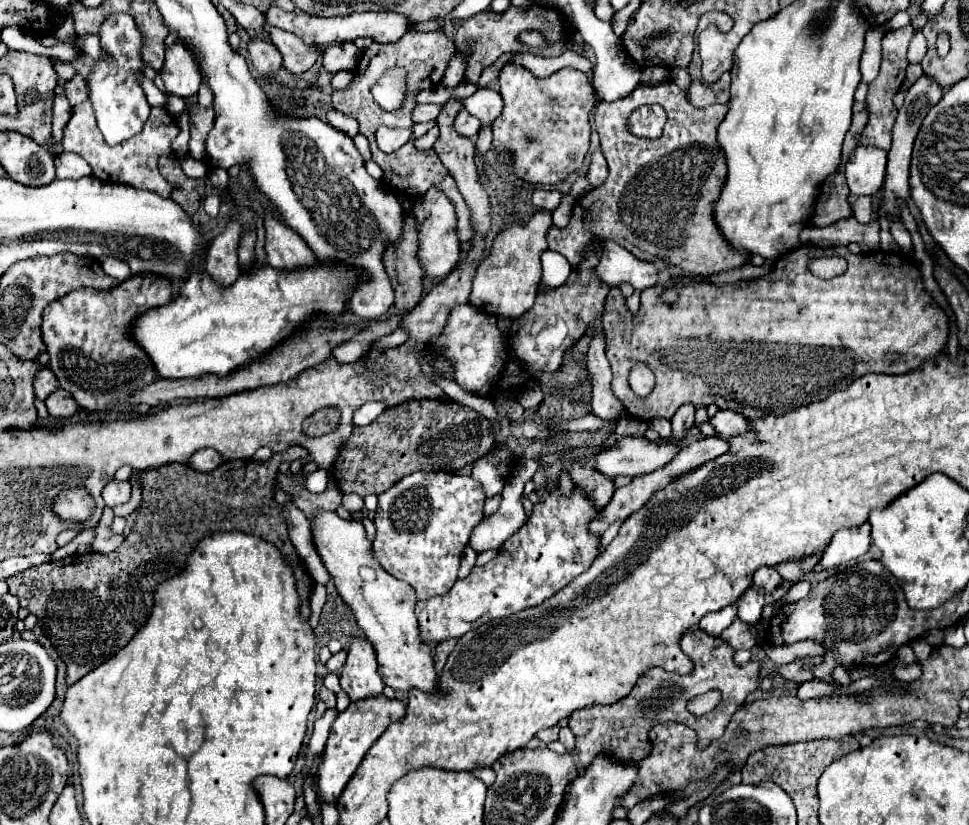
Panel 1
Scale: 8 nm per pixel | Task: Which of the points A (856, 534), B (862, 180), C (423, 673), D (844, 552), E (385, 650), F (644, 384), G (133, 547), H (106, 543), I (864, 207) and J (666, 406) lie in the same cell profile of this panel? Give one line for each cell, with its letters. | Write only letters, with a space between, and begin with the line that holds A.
A D
B
C E
F
G
H
I
J

